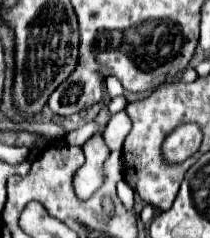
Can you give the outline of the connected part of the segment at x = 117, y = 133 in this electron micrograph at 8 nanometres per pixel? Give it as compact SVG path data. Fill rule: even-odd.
M117 112L117 114L109 120L103 138L105 138L105 142L107 142L107 146L109 146L111 150L117 150L117 148L123 146L123 140L125 140L125 136L129 134L129 130L131 130L131 120L129 120L129 116L127 116L125 112Z

